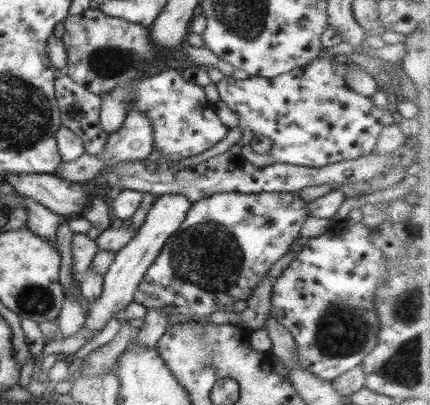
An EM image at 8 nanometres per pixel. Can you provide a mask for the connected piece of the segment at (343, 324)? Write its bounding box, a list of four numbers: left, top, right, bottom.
[268,221,387,382]

